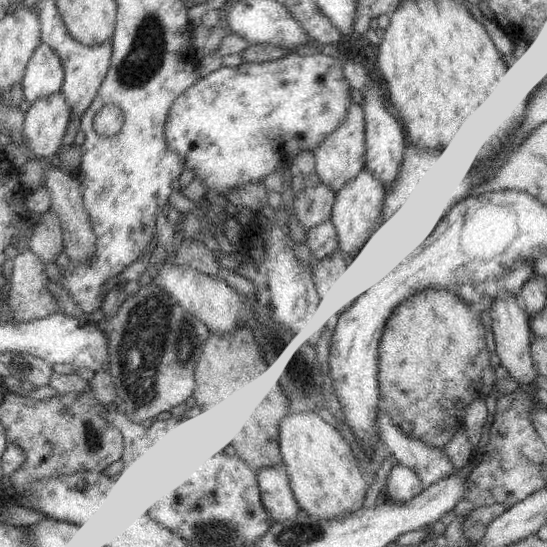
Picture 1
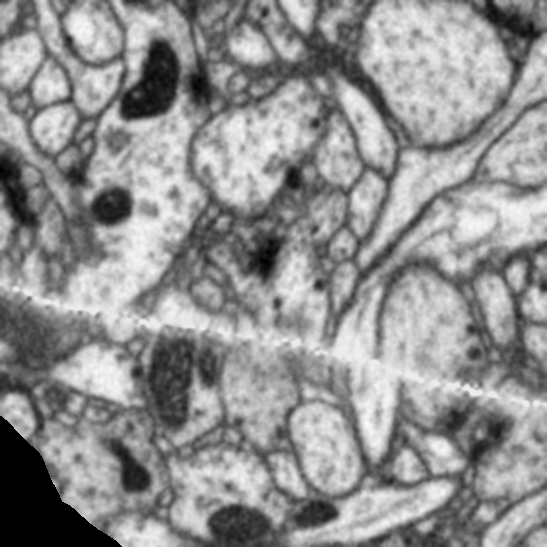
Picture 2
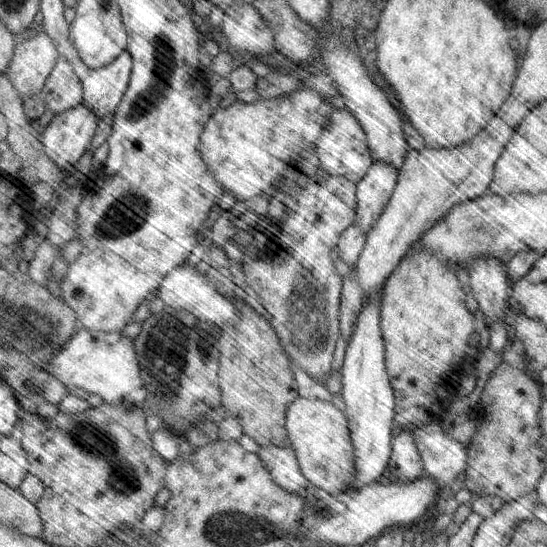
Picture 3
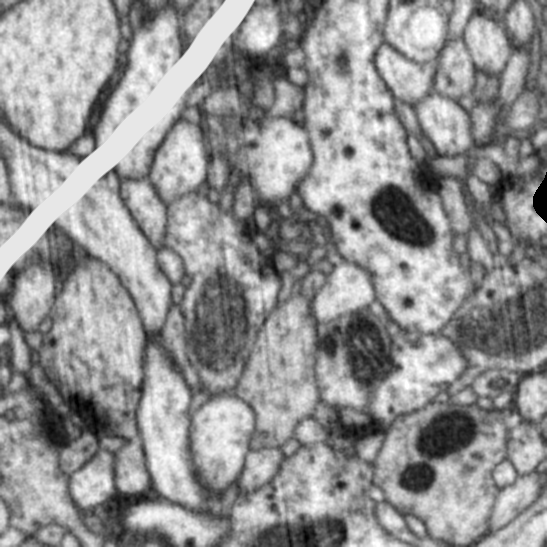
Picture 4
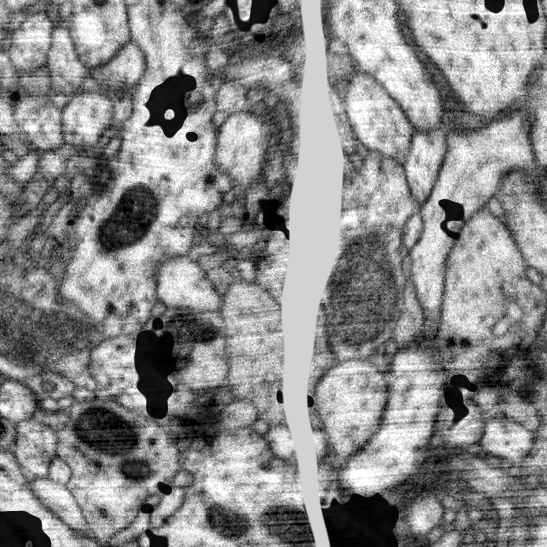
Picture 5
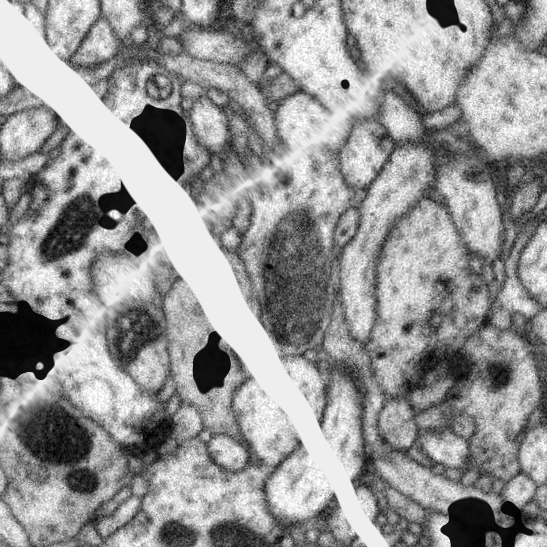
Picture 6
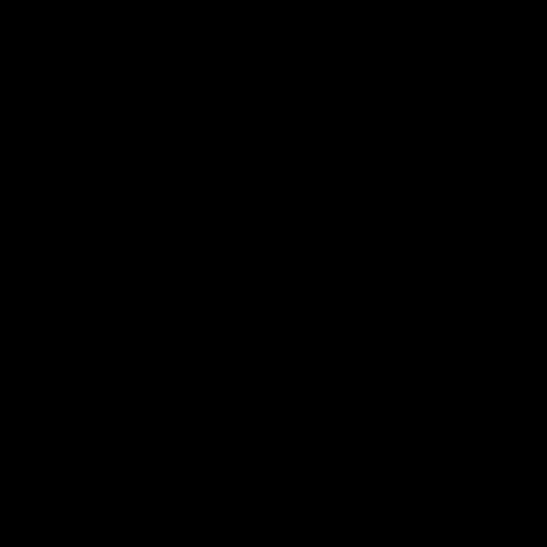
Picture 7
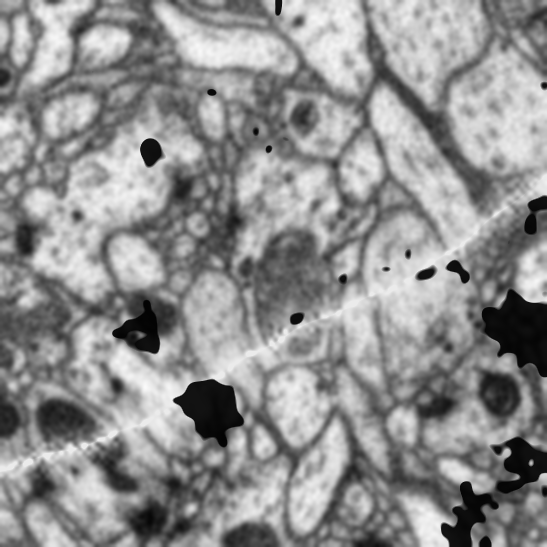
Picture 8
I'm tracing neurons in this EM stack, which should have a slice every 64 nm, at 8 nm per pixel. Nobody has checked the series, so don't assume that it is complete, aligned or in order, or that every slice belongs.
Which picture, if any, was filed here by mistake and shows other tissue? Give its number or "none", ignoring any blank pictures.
none

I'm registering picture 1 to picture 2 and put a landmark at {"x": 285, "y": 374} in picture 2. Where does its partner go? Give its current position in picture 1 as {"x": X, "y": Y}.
{"x": 262, "y": 362}

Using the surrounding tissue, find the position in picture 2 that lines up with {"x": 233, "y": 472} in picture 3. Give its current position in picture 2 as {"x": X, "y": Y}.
{"x": 234, "y": 472}

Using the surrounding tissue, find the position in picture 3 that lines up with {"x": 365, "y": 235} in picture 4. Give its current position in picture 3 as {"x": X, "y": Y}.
{"x": 161, "y": 233}

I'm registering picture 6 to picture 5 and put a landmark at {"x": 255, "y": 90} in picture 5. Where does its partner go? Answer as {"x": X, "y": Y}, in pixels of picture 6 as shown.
{"x": 217, "y": 87}

